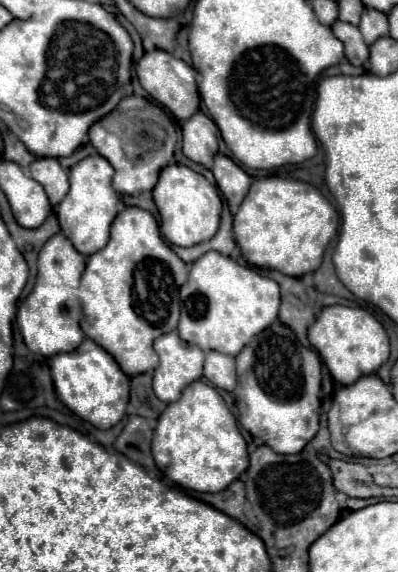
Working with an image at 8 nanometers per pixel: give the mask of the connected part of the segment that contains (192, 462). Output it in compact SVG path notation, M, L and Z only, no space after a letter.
M204 381L190 383L180 401L168 403L158 417L152 437L152 455L168 479L200 493L222 491L248 469L246 441L238 431L236 419L220 393Z

